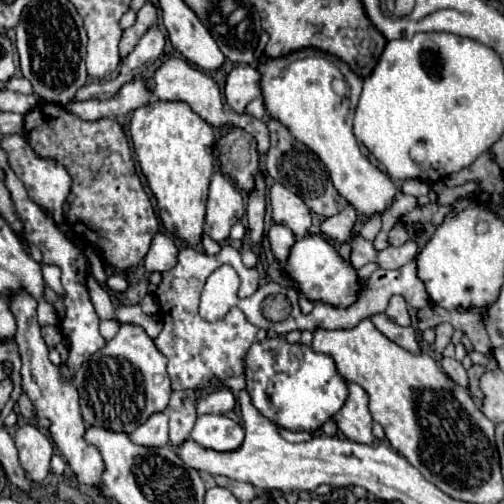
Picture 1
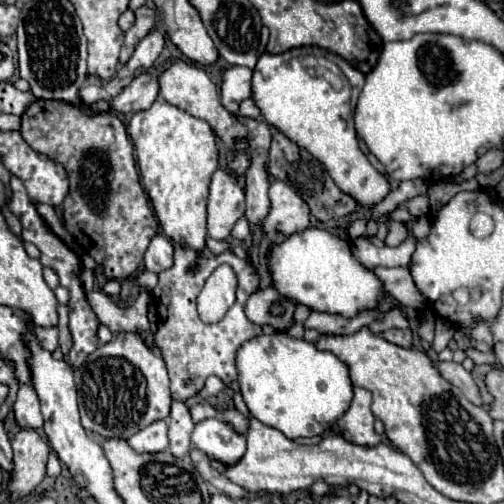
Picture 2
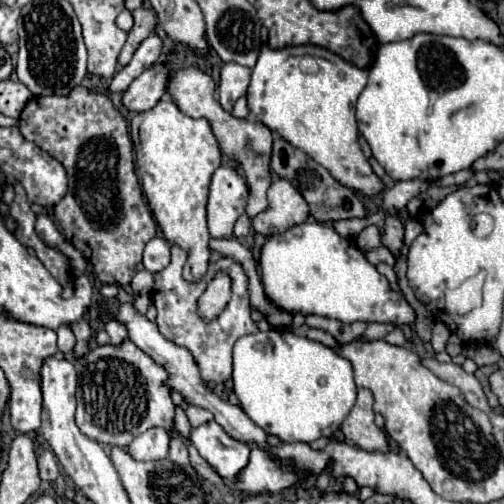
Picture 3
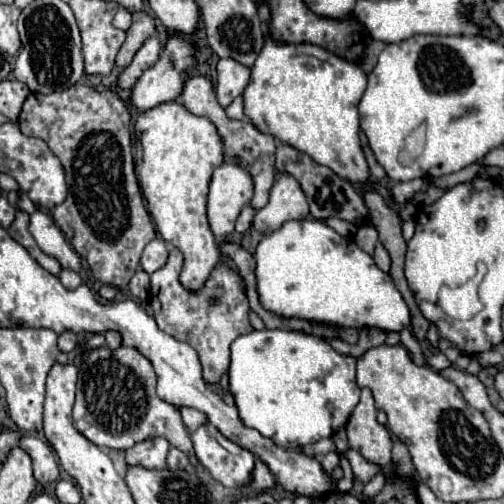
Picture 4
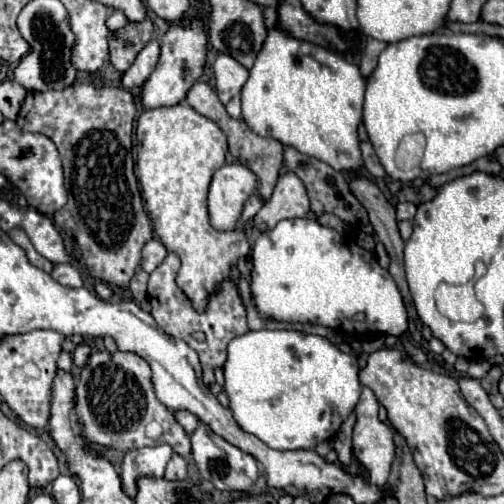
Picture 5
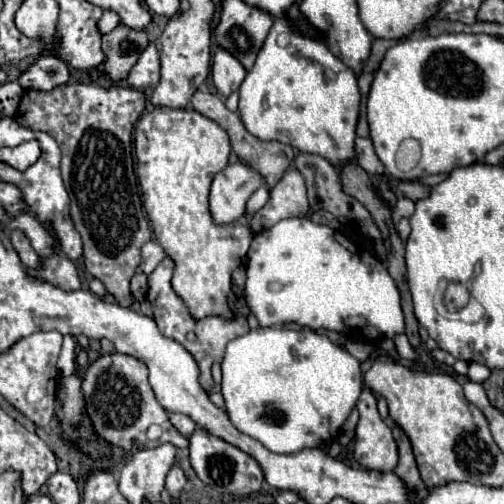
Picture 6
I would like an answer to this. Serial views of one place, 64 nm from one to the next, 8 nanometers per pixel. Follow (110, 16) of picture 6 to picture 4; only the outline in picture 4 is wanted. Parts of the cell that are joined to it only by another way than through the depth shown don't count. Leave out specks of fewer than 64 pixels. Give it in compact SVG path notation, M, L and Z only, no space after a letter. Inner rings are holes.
M120 8L118 14L114 16L112 24L114 24L116 28L120 28L120 30L128 30L128 28L132 26L132 14L130 14L126 8Z

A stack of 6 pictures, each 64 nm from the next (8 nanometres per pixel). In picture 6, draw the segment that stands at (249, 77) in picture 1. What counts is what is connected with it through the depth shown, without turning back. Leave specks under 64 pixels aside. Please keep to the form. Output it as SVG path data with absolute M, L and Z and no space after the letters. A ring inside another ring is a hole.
M218 48L212 62L212 78L214 78L214 86L218 88L218 94L222 98L228 98L244 82L246 70L232 54Z

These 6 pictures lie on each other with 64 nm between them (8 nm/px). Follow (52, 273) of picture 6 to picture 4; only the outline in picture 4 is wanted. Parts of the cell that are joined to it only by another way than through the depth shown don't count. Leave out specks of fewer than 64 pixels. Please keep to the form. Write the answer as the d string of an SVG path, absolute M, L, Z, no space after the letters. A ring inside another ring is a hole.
M62 270L62 272L60 272L60 282L64 284L64 288L74 290L82 280L80 280L80 276L78 276L76 272L72 272L72 270Z

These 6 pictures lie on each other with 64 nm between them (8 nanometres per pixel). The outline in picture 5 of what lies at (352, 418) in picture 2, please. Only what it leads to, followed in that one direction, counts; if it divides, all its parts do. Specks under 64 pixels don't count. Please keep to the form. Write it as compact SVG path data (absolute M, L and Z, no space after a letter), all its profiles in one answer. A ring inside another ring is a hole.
M362 388L356 406L356 424L352 434L352 450L356 458L370 470L372 484L386 484L394 458L392 430L378 420L378 402L370 388Z

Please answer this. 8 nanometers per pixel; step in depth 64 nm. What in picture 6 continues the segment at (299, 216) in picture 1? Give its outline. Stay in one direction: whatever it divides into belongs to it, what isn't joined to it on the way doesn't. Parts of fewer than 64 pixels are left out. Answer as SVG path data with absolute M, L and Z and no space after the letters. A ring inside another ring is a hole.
M290 168L282 180L272 188L268 204L252 216L250 226L256 232L272 228L278 220L292 218L292 216L306 216L308 214L308 198L306 198L306 184L298 170Z

